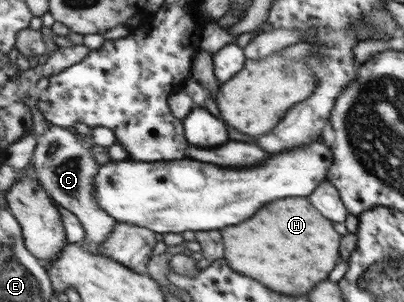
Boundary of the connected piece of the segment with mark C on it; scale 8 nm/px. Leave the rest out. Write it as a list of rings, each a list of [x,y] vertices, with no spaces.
[[[45,119],[43,122],[35,122],[35,134],[39,140],[32,160],[31,172],[37,175],[39,182],[42,182],[43,188],[51,194],[61,208],[65,208],[82,222],[86,235],[83,246],[91,250],[95,255],[101,255],[101,245],[107,241],[109,235],[117,227],[117,220],[109,216],[97,202],[97,188],[95,188],[95,179],[97,179],[100,164],[93,158],[89,145],[77,141],[77,136],[73,129],[57,126]]]

